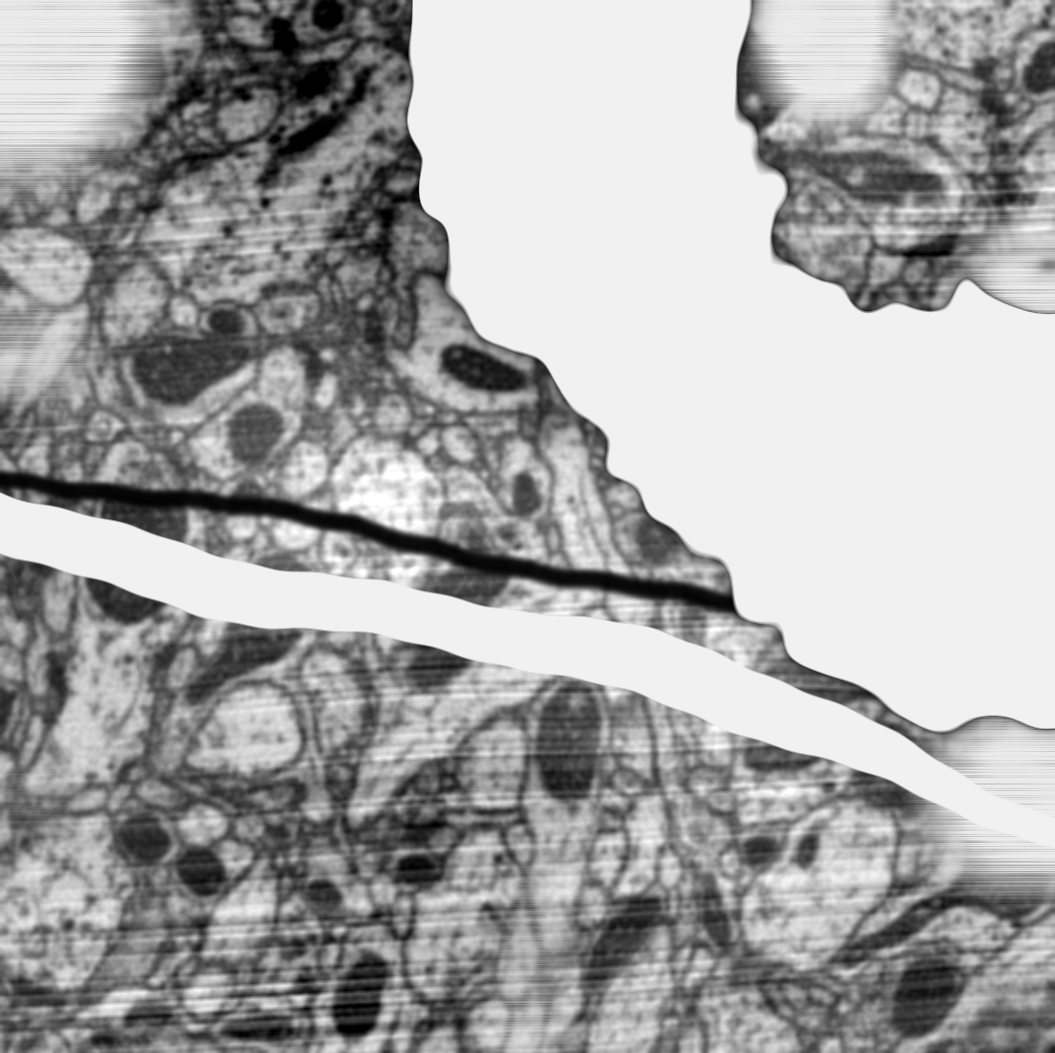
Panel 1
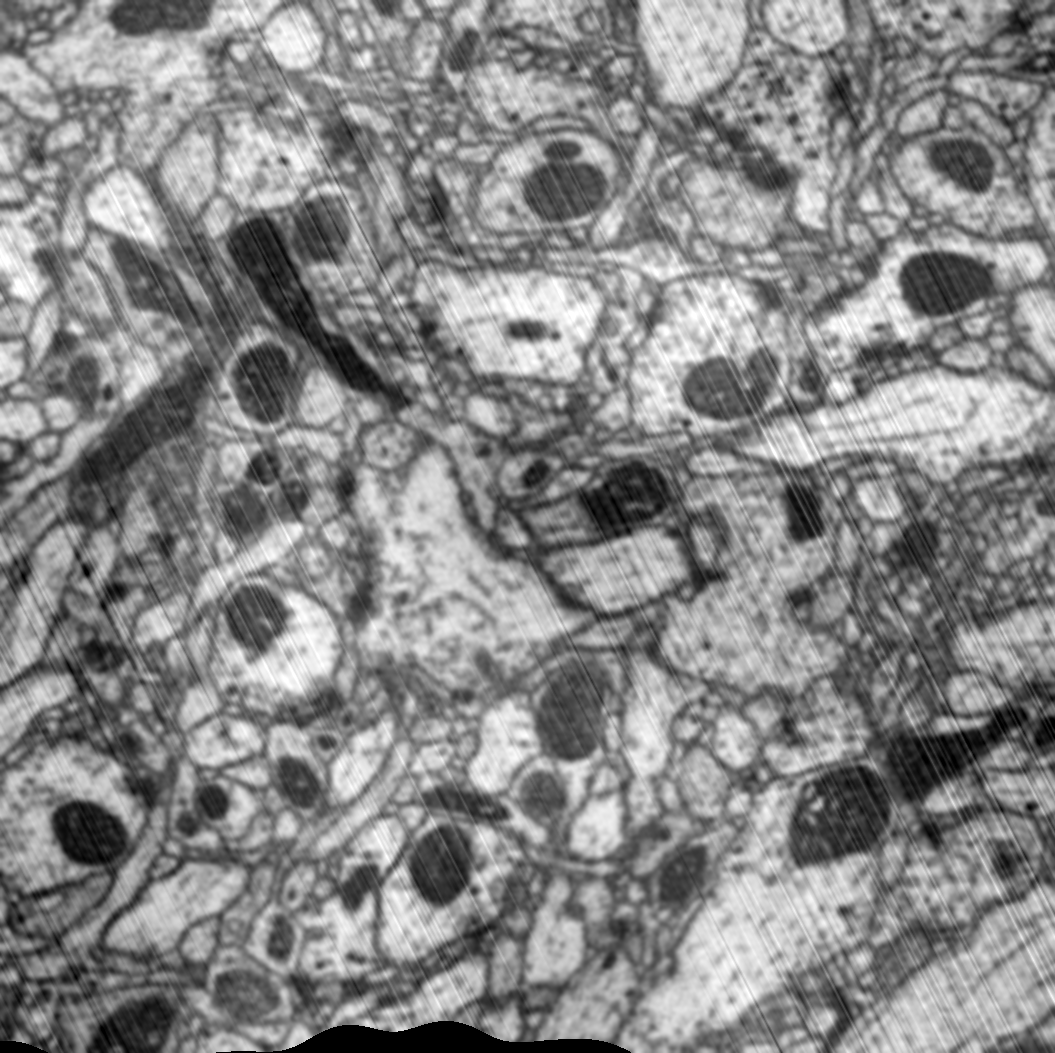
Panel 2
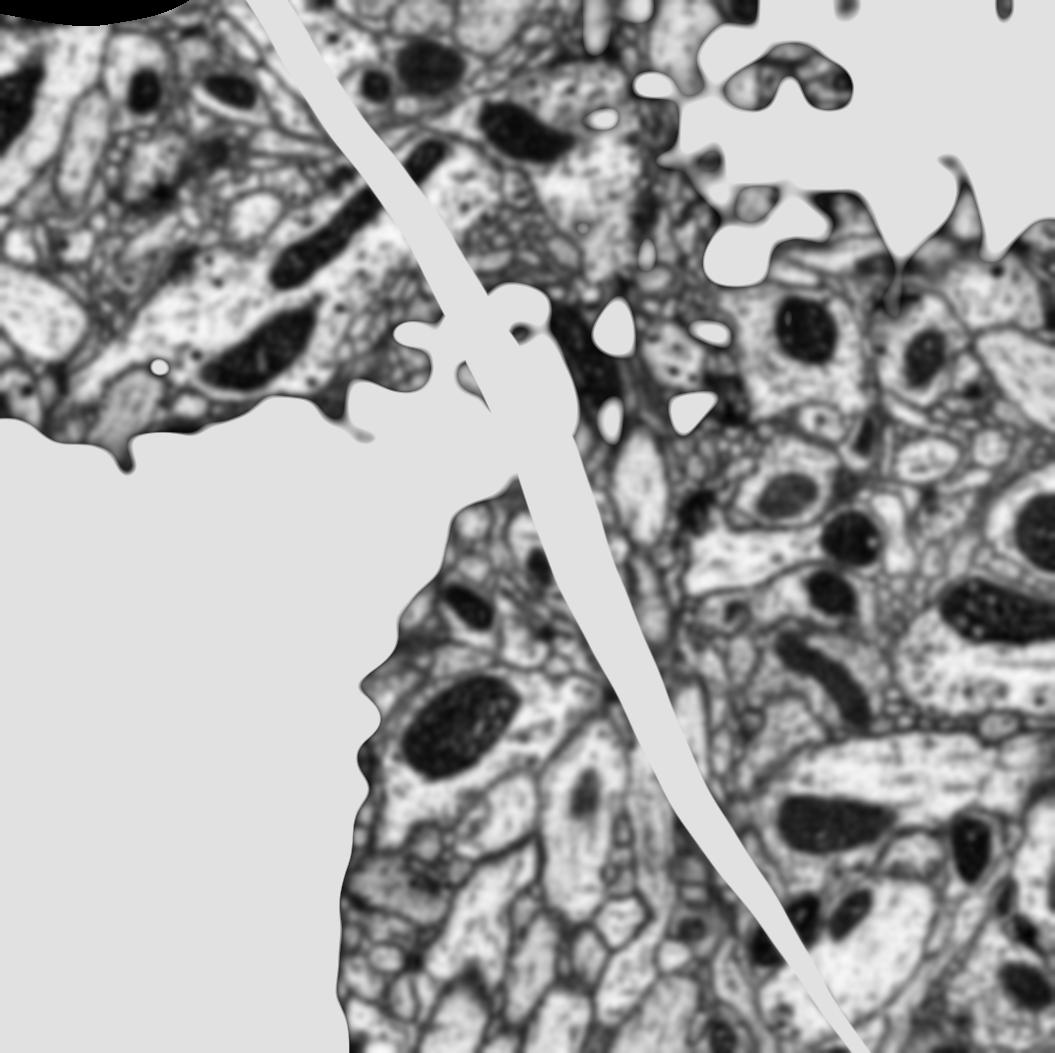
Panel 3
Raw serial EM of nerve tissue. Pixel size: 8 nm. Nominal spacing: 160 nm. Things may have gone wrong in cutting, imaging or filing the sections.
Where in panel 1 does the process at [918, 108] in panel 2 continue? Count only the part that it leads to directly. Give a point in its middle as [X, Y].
[889, 121]

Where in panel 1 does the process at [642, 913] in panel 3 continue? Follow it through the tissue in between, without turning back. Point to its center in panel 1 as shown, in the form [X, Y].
[608, 857]

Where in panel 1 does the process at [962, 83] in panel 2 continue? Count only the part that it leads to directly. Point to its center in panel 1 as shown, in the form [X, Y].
[922, 90]

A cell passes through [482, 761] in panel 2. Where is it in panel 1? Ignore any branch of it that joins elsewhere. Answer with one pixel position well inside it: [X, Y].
[491, 767]

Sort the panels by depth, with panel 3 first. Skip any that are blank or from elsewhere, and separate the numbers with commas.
3, 1, 2

